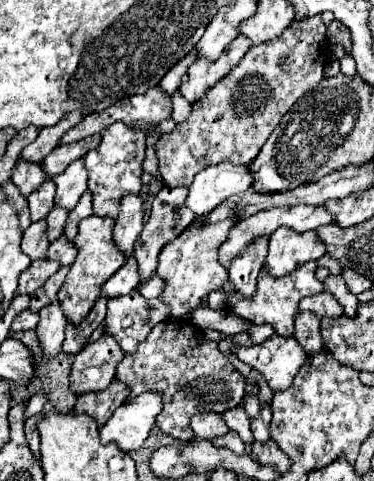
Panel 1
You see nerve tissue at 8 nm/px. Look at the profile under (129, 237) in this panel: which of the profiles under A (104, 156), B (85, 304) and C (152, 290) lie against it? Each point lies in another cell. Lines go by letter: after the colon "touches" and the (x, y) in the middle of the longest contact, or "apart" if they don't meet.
A: touches (120, 203)
B: touches (114, 242)
C: apart

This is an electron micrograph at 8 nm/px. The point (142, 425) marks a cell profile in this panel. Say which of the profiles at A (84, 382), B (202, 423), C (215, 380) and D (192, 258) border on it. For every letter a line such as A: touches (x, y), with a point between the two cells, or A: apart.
A: apart
B: apart
C: touches (156, 393)
D: apart

